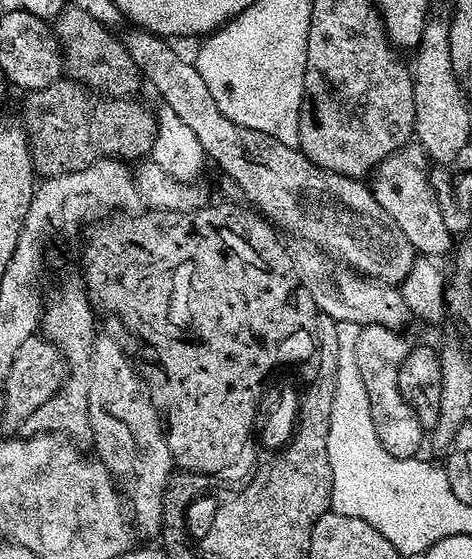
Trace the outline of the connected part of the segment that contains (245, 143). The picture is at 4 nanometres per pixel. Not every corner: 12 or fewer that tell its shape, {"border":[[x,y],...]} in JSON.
{"border":[[128,29],[162,103],[262,217],[398,287],[417,251],[370,185],[233,124],[194,61]]}

